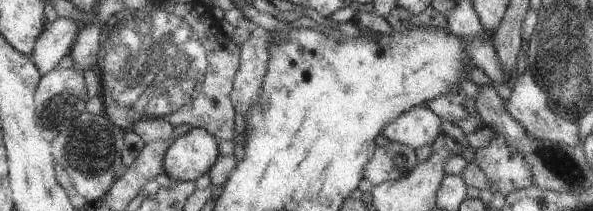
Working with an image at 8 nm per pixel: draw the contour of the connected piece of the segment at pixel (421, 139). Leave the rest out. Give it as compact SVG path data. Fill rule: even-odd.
M425 105L414 106L413 109L406 110L385 126L382 129L382 136L386 140L398 142L413 149L431 146L440 132L442 121Z

